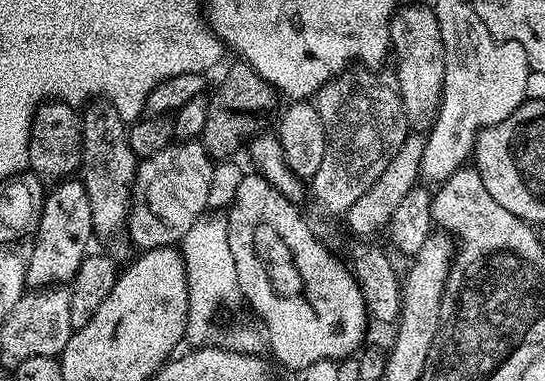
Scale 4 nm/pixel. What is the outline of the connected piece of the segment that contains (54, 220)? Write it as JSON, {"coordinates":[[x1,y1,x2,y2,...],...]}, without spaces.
{"coordinates":[[63,178,55,189,43,197,43,211,37,216,39,237,26,257,27,283,32,289,66,285,77,274,84,256,91,247,93,235,93,210,89,210,89,194,82,179]]}

